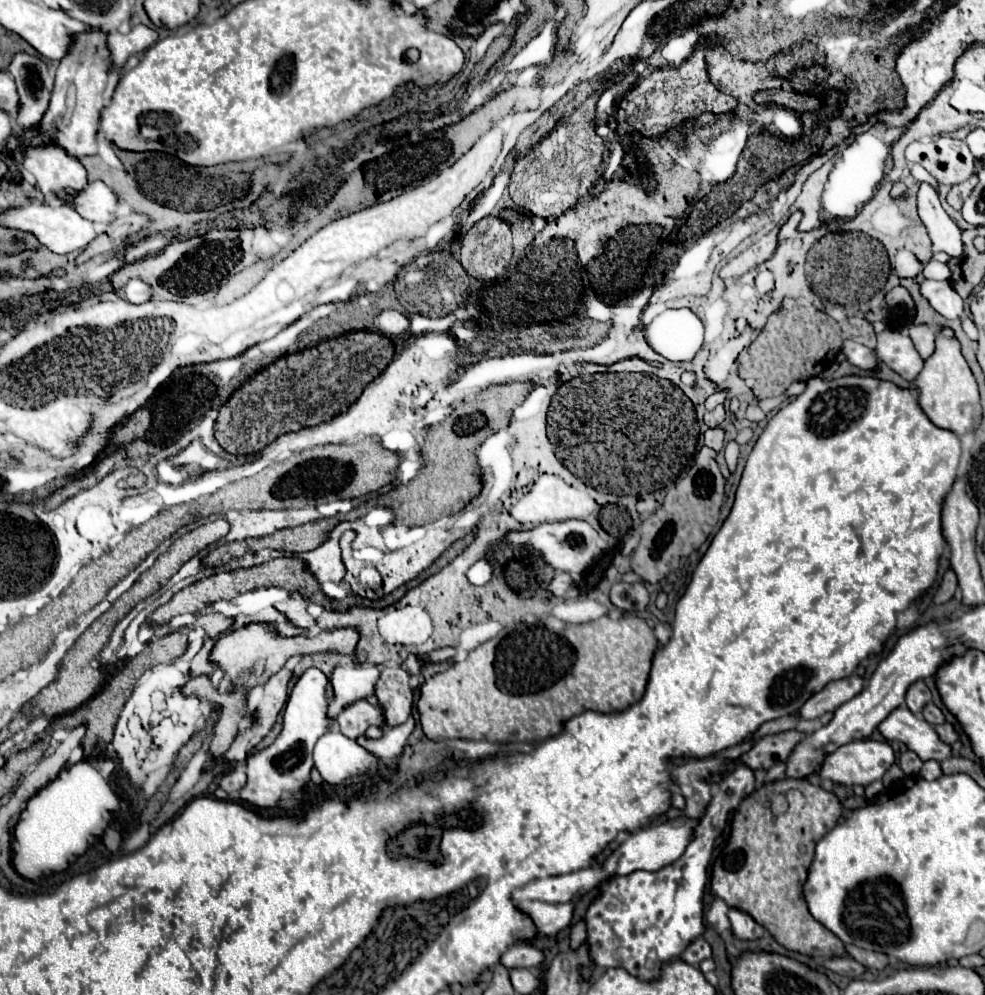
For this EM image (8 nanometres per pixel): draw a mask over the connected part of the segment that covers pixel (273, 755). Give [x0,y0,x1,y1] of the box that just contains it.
[240,668,332,808]

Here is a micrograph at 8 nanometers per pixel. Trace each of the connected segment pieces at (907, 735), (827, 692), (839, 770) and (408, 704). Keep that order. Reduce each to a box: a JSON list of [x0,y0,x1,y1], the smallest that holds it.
[[878,706,952,760],[800,674,864,720],[818,740,894,786],[374,664,414,728]]

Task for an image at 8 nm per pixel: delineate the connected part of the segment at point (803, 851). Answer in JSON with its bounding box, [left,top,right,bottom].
[712,778,848,958]

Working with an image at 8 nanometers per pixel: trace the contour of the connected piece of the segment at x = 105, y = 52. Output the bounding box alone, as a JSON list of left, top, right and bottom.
[26,28,110,158]

